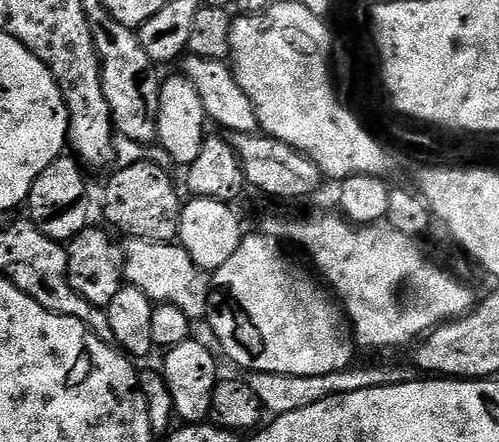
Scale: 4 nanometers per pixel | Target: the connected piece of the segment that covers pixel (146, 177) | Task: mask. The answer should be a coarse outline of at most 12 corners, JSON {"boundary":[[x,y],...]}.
{"boundary":[[151,160],[104,186],[104,218],[125,239],[172,242],[182,197]]}

